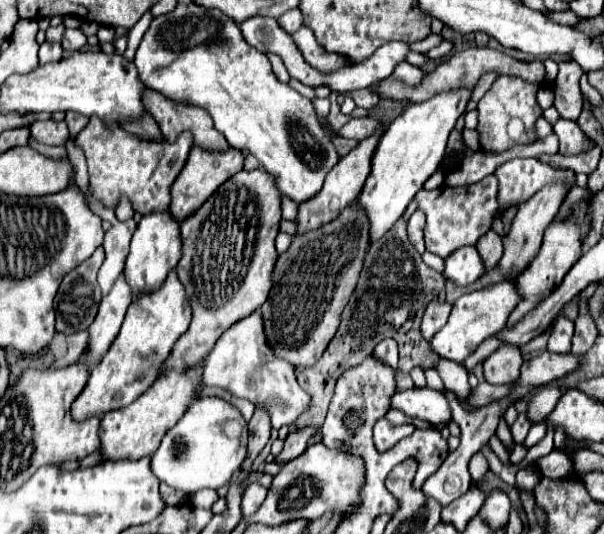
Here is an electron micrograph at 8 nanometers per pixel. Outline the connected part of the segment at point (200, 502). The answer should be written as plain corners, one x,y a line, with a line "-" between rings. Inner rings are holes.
201,490
201,492
195,492
195,494
191,496
193,506
197,506
197,508
207,508
207,510
211,510
211,506
213,506
217,500
219,500
219,496
217,496
215,490

